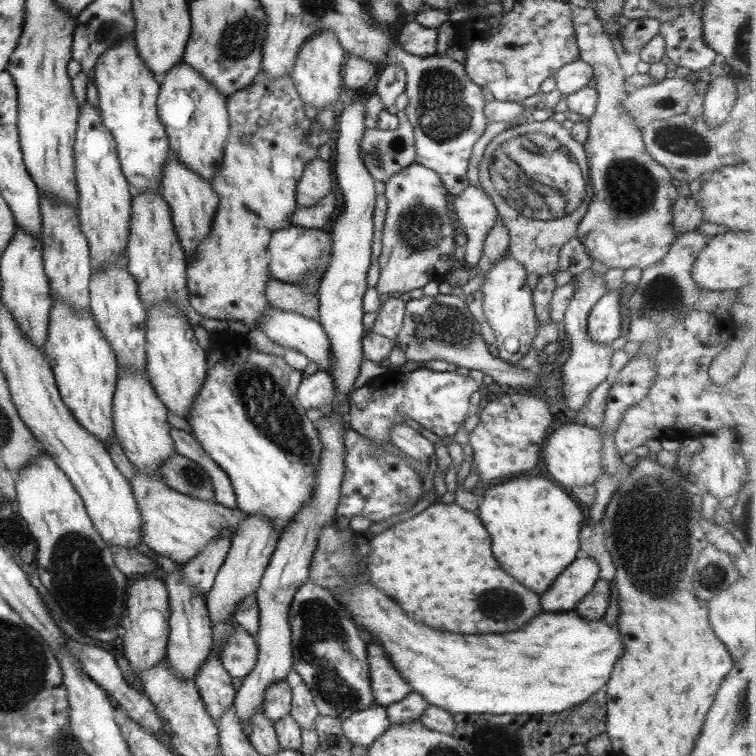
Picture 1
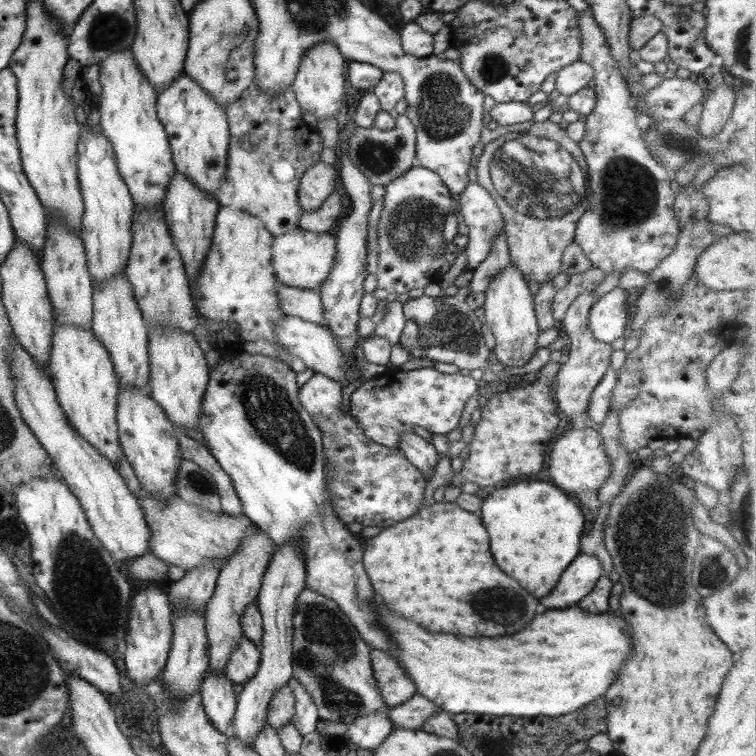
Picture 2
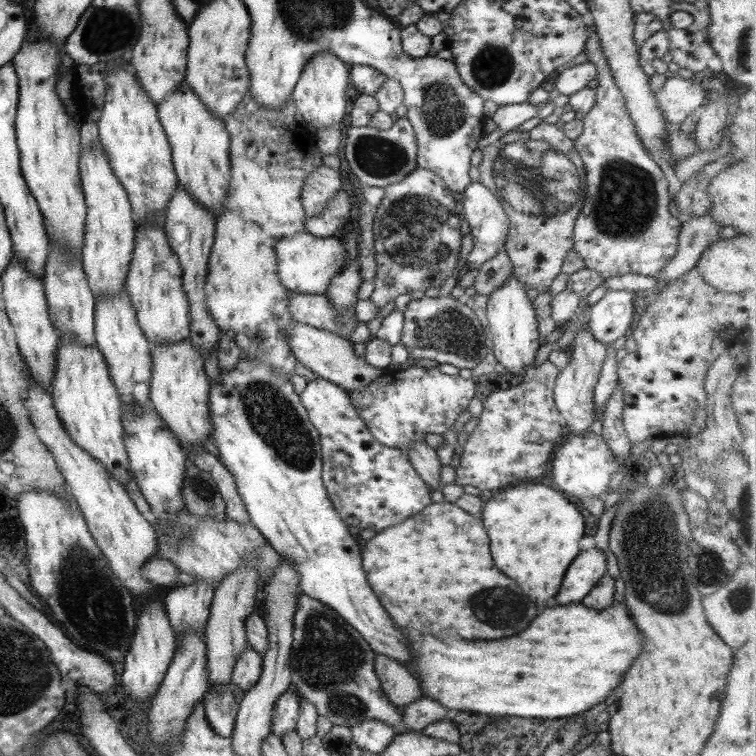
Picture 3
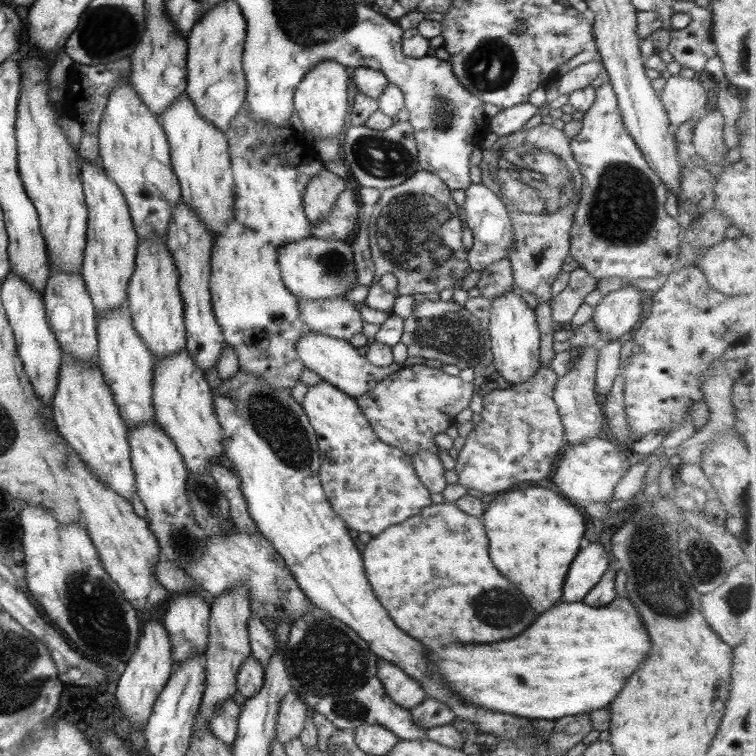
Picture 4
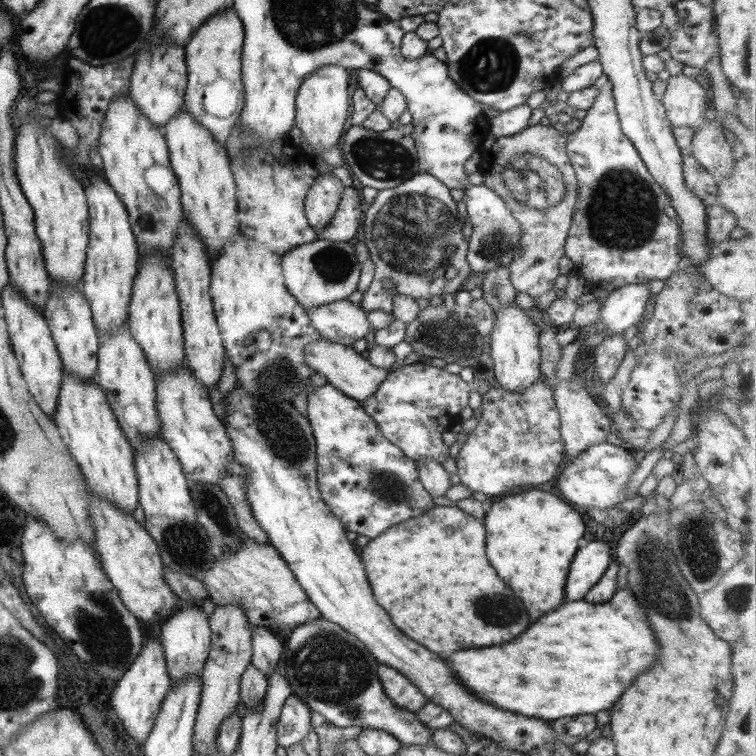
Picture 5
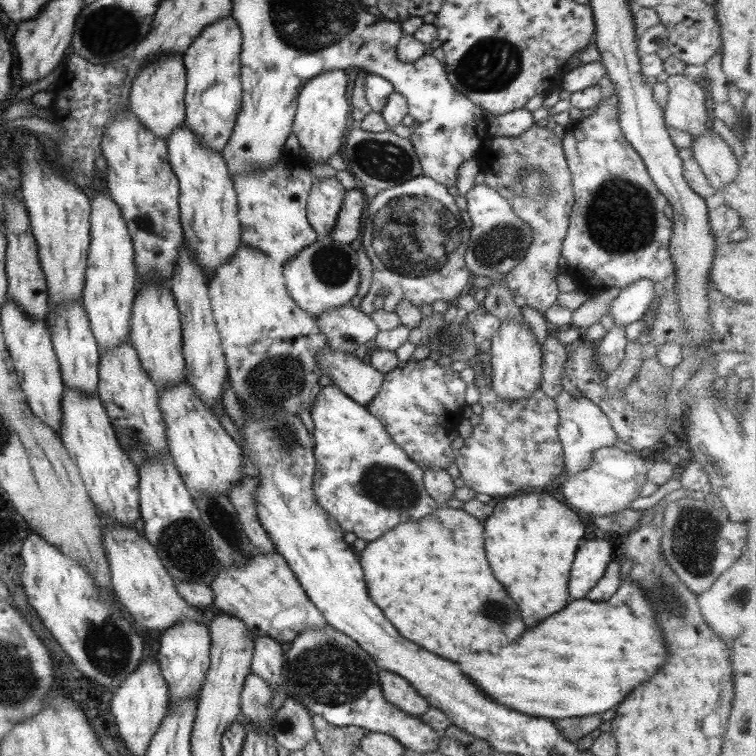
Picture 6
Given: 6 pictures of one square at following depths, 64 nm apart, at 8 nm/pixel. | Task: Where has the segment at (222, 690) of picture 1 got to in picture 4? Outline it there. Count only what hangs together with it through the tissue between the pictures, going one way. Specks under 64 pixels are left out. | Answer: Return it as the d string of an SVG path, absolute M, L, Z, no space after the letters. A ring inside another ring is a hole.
M227 698L214 710L209 718L208 732L228 748L232 746L236 736L237 719L240 709L232 698Z

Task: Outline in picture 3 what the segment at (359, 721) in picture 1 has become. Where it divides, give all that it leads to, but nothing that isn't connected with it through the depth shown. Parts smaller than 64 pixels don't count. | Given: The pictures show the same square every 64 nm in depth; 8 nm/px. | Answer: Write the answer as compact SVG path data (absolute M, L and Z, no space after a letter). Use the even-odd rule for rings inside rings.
M377 719L357 723L350 728L352 742L360 749L379 754L397 734L395 728Z

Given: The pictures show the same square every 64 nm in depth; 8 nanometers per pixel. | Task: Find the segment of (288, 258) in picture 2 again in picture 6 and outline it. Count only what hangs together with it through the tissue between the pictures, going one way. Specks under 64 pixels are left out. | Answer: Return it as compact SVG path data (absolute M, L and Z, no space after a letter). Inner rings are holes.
M329 237L317 238L282 266L282 275L293 302L315 317L327 309L349 303L351 297L355 296L359 282L356 250L348 244L333 242Z

